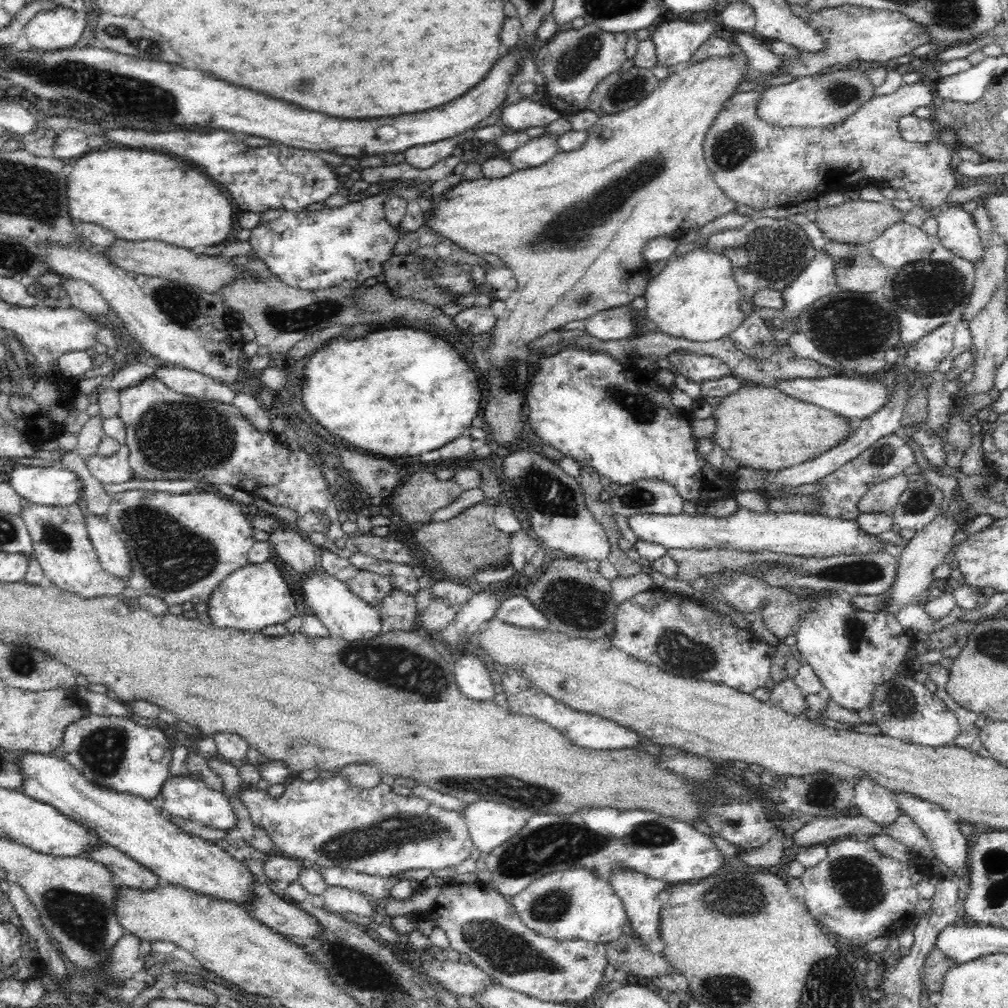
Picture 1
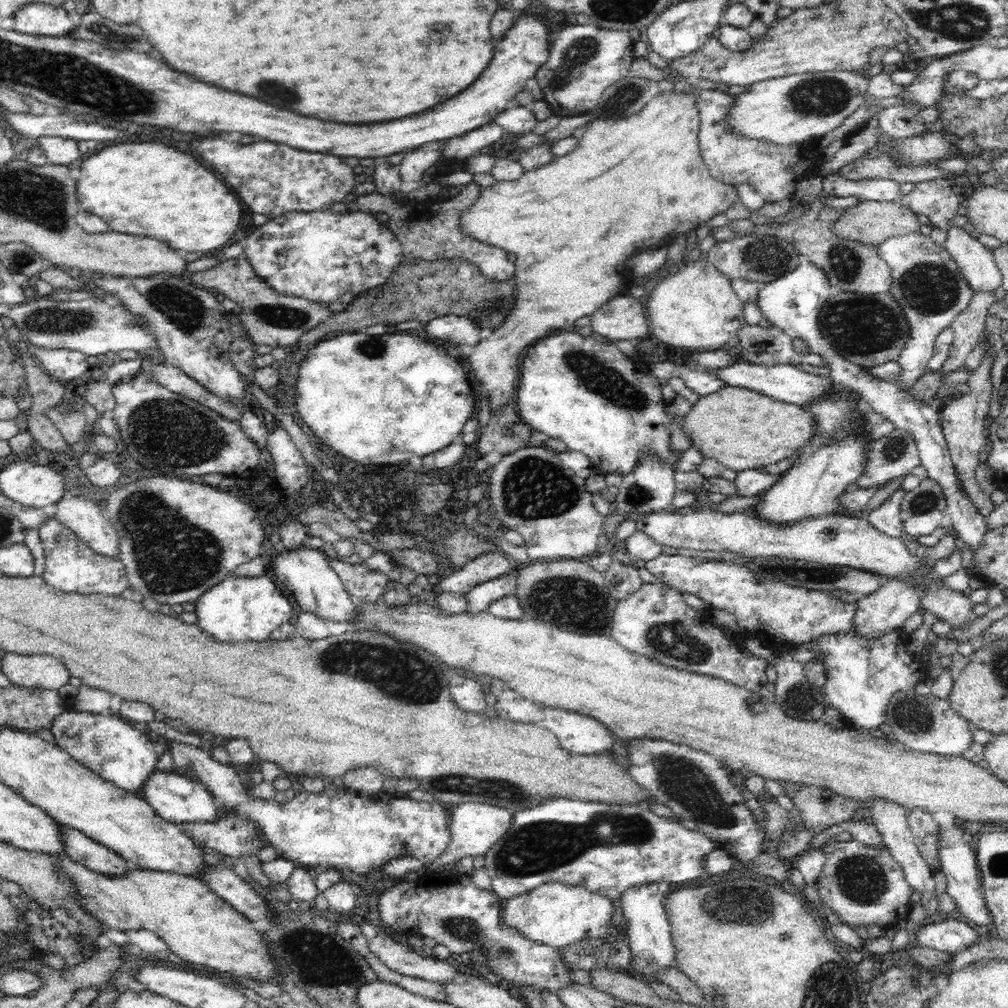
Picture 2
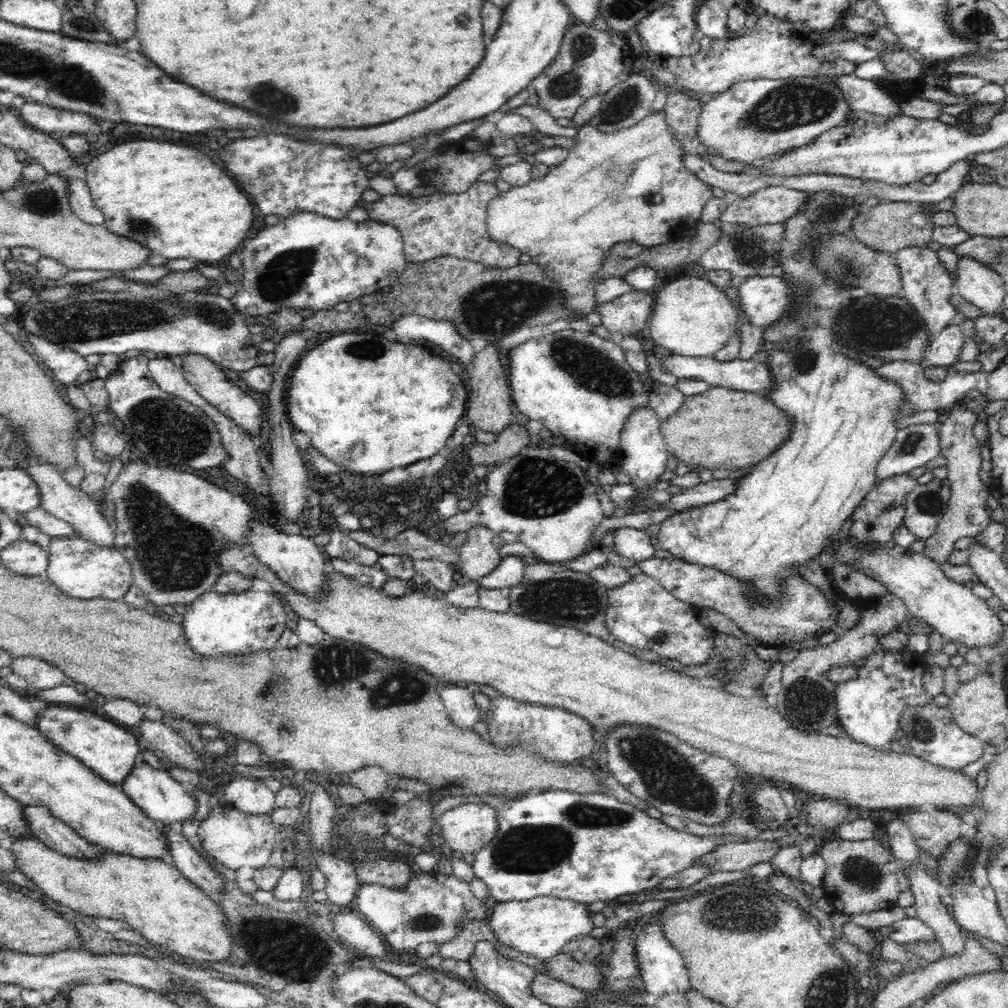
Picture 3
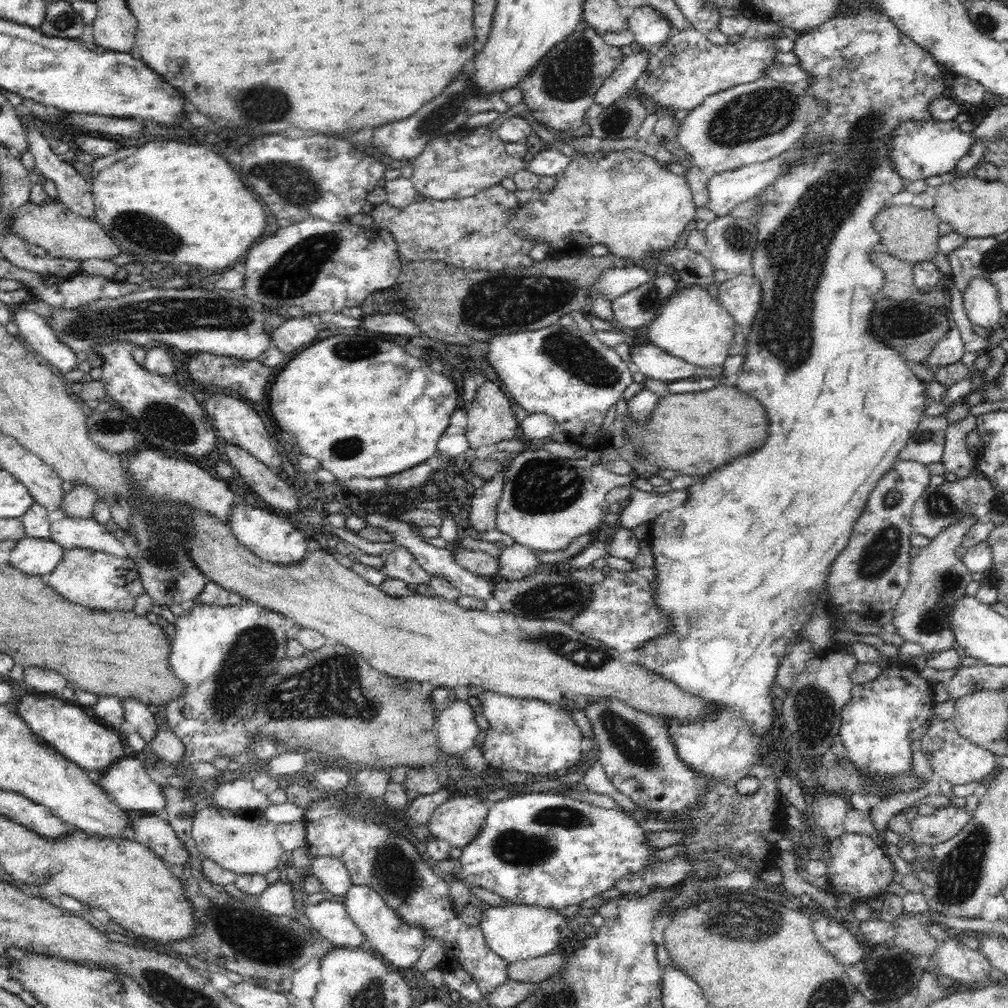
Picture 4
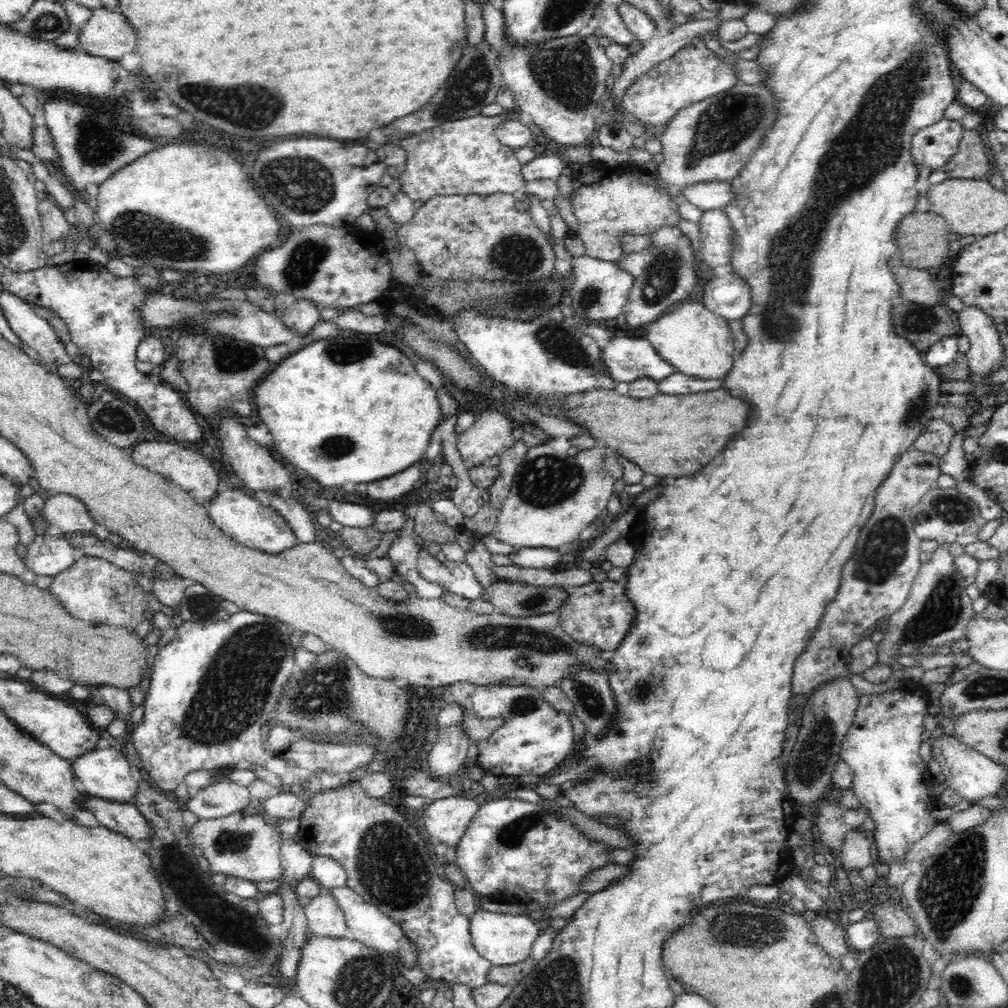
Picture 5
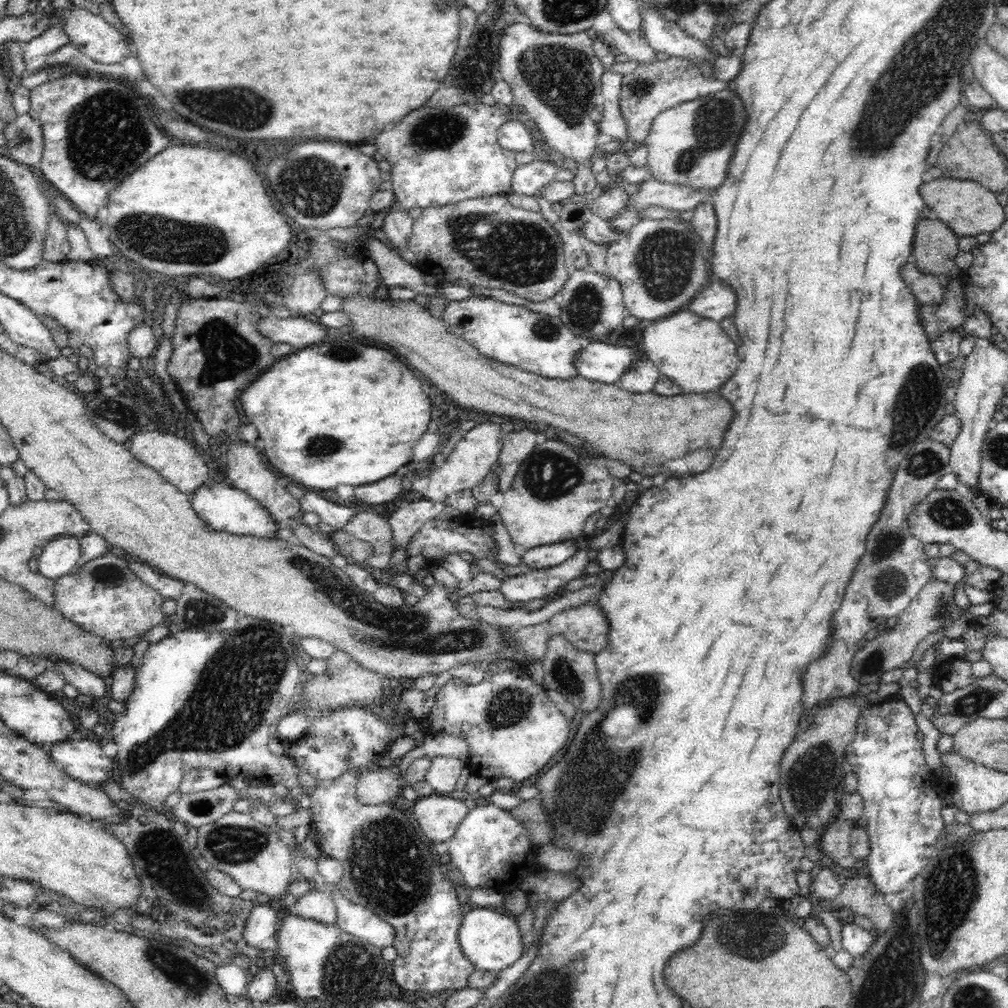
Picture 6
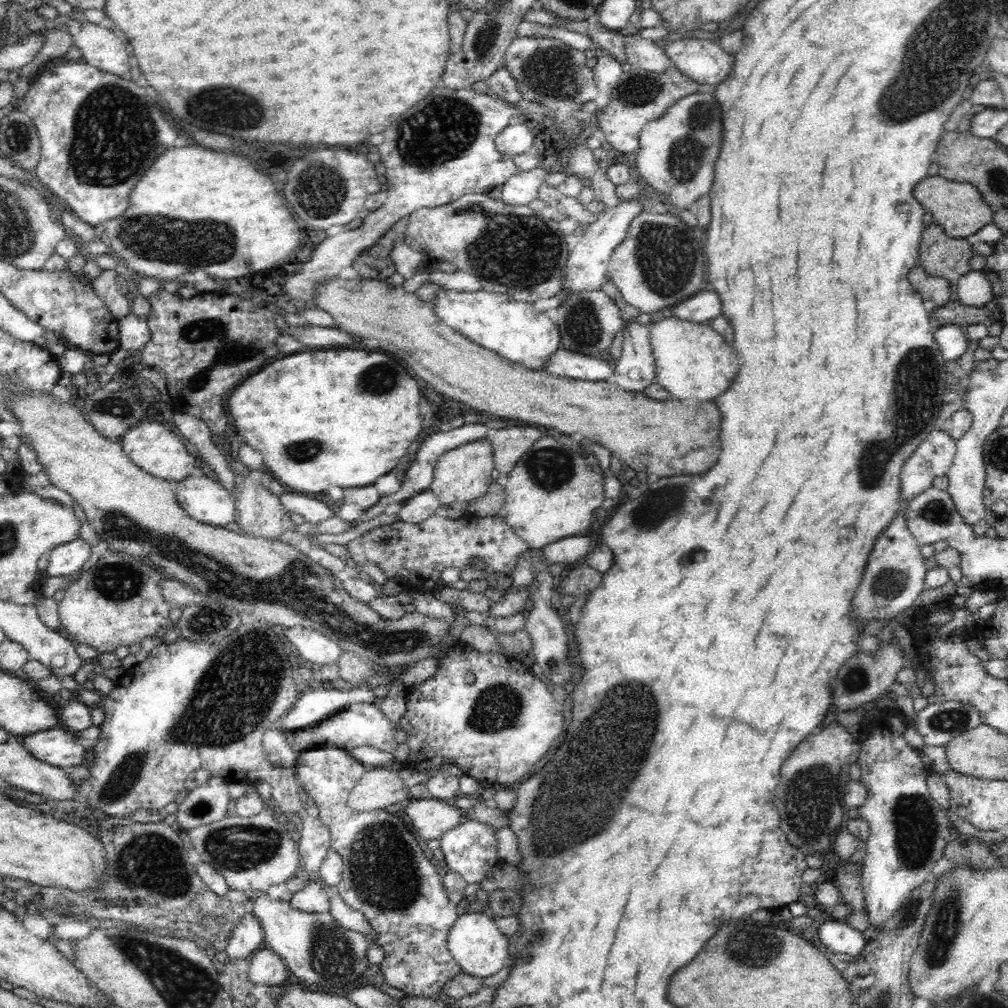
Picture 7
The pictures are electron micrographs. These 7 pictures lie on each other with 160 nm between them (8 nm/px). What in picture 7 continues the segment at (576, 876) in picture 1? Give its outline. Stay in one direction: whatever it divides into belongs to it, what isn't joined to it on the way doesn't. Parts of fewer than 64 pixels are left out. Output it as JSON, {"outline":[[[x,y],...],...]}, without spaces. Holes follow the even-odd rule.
{"outline":[[[464,913],[460,915],[452,925],[447,936],[447,947],[456,964],[462,969],[462,973],[474,976],[474,978],[486,978],[496,974],[507,961],[508,943],[510,937],[502,934],[492,918],[486,913]]]}

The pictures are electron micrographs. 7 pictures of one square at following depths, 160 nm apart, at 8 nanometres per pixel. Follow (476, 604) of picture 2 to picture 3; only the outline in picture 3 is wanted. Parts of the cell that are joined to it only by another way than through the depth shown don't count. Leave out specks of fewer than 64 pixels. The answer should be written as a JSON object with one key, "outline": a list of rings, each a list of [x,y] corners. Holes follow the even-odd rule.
{"outline":[[[503,553],[503,558],[495,569],[477,580],[477,587],[486,589],[501,589],[516,586],[522,582],[526,564],[522,562],[522,558],[515,555],[507,555]]]}

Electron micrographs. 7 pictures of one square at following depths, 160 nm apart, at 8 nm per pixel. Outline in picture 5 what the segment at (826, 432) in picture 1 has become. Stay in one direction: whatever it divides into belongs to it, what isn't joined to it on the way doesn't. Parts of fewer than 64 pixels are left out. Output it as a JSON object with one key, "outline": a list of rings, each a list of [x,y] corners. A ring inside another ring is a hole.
{"outline":[[[588,389],[583,393],[572,393],[562,398],[562,405],[567,407],[570,417],[565,418],[572,425],[583,428],[595,440],[604,440],[608,452],[618,454],[622,458],[638,464],[646,474],[662,476],[690,476],[702,470],[716,454],[724,450],[730,436],[746,426],[746,418],[750,408],[740,398],[726,394],[726,390],[697,392],[684,396],[670,396],[670,394],[655,394],[649,399],[636,399],[630,395],[620,395],[616,389]]]}

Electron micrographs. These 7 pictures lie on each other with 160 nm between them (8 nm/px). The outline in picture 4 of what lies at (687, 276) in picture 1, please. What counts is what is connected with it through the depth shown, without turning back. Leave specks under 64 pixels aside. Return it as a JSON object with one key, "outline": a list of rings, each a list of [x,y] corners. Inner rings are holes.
{"outline":[[[692,285],[692,288],[684,288],[676,296],[670,296],[666,306],[662,305],[655,318],[646,326],[649,342],[658,348],[694,366],[714,368],[723,366],[729,357],[736,325],[729,311],[718,300],[714,300],[706,288]]]}

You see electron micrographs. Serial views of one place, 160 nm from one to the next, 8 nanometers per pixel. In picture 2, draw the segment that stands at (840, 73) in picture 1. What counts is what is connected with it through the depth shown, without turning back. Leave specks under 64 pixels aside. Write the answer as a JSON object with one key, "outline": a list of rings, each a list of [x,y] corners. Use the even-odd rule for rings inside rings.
{"outline":[[[831,70],[825,73],[804,73],[756,82],[749,85],[747,91],[735,96],[735,105],[732,105],[730,116],[727,118],[727,126],[730,126],[731,130],[739,131],[740,135],[748,136],[748,139],[763,139],[766,143],[778,146],[791,146],[812,138],[820,138],[840,126],[845,118],[862,105],[867,95],[869,80],[870,73]]]}

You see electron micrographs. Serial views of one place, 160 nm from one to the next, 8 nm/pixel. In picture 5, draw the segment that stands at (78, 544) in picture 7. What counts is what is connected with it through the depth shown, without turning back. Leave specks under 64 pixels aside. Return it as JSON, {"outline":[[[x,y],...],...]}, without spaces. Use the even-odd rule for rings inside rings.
{"outline":[[[38,534],[27,547],[27,553],[22,560],[33,573],[45,577],[54,577],[60,571],[68,568],[74,562],[77,551],[64,538]]]}

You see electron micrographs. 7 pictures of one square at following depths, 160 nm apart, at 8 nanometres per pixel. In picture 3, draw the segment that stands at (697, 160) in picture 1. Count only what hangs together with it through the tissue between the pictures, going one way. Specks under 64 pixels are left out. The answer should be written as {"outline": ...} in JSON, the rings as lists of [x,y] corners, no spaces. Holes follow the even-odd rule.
{"outline":[[[663,111],[661,113],[650,113],[640,119],[640,122],[636,122],[634,126],[620,128],[620,130],[612,133],[599,130],[599,128],[588,123],[578,127],[578,134],[576,134],[575,139],[577,144],[568,152],[564,162],[559,166],[550,167],[548,174],[544,177],[533,178],[529,184],[524,186],[512,186],[502,196],[498,194],[497,198],[489,203],[485,226],[488,229],[490,239],[510,245],[520,250],[521,253],[528,254],[531,257],[530,262],[540,265],[541,269],[545,270],[545,274],[549,274],[549,278],[557,283],[560,292],[561,290],[566,292],[566,307],[574,308],[576,312],[580,312],[580,316],[584,314],[586,317],[595,309],[594,289],[596,284],[603,281],[599,278],[600,268],[602,268],[603,262],[612,256],[610,252],[612,246],[618,244],[618,242],[636,242],[640,246],[650,248],[668,241],[682,241],[684,232],[688,228],[692,228],[701,219],[704,206],[714,198],[714,194],[710,190],[710,185],[700,180],[694,172],[686,169],[685,164],[682,164],[682,154],[686,154],[684,153],[684,146],[680,143],[679,136],[674,135],[671,127],[667,125],[666,114]],[[486,346],[482,352],[474,354],[474,368],[472,368],[472,388],[467,400],[466,418],[470,419],[474,430],[484,430],[492,434],[500,434],[506,426],[514,424],[515,407],[510,398],[510,385],[506,378],[506,370],[500,364],[500,350],[498,346]]]}

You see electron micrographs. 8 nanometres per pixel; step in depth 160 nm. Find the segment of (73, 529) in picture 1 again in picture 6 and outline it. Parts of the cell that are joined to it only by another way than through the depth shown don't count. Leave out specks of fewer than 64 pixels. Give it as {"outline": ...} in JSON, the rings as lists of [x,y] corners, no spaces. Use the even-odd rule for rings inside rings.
{"outline":[[[110,552],[84,563],[77,573],[68,573],[56,578],[53,595],[53,606],[60,611],[62,617],[70,622],[82,624],[88,632],[108,641],[138,637],[162,624],[167,618],[162,610],[163,596],[134,574],[127,559]]]}

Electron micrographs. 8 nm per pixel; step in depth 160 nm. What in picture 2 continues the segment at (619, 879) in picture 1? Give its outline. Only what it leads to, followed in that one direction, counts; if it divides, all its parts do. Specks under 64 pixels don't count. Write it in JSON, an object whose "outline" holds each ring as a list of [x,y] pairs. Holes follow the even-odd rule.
{"outline":[[[654,882],[632,886],[618,900],[621,901],[622,914],[627,920],[627,934],[632,956],[629,964],[634,967],[634,972],[642,974],[646,980],[662,968],[674,968],[676,964],[676,949],[670,936],[669,918],[665,911],[665,899],[672,892],[671,883]]]}

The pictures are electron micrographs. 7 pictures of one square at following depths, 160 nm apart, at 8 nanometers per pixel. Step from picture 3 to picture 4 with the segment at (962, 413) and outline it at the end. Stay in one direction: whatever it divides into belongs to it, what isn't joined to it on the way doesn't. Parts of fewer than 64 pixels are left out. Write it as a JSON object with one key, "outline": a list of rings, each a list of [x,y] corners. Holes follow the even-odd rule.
{"outline":[[[964,514],[952,526],[946,526],[936,538],[932,538],[928,546],[920,548],[910,566],[910,578],[899,603],[895,606],[894,619],[889,629],[901,636],[905,642],[919,645],[924,654],[936,653],[953,648],[955,638],[950,626],[952,604],[962,594],[966,586],[972,582],[972,572],[956,556],[955,550],[962,544],[968,529],[978,521],[975,514]]]}

